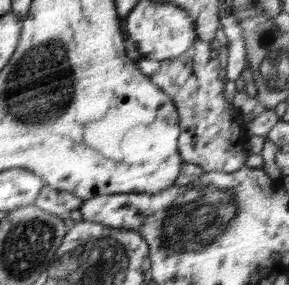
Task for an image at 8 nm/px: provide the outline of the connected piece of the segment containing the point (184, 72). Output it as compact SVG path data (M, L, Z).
M197 40L184 55L173 60L154 61L153 58L141 58L138 65L143 74L152 78L154 84L161 86L170 97L174 97L174 101L178 101L178 112L182 113L182 157L186 157L186 162L202 166L204 172L218 170L226 174L245 166L248 155L247 147L242 147L242 135L247 131L245 114L228 105L224 97L224 81L220 79L222 67L218 53L212 49L211 43Z

